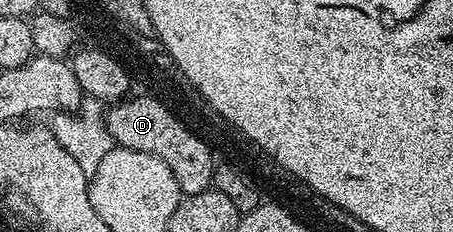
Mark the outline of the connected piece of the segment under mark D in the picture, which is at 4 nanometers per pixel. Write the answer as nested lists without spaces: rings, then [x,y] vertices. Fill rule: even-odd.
[[[129,97],[110,106],[107,111],[107,126],[114,144],[135,149],[159,157],[175,173],[175,181],[181,186],[182,196],[210,190],[209,155],[196,130],[190,129],[170,108],[160,102],[145,102],[138,97]]]

